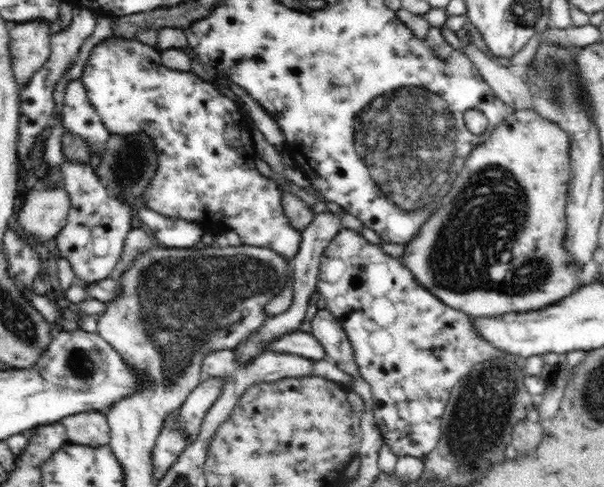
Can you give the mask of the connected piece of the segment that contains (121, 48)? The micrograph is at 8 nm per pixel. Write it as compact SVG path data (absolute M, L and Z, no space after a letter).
M117 37L116 39L107 38L91 51L89 60L85 62L82 77L80 78L83 86L85 86L89 102L96 109L96 113L100 116L101 122L110 134L137 135L138 133L144 133L154 141L158 160L153 177L143 190L142 201L147 207L168 218L184 219L194 224L199 223L201 227L205 227L205 223L211 221L211 223L219 225L220 229L234 230L241 238L241 243L255 247L271 248L278 255L283 255L288 261L292 262L300 248L302 240L301 232L291 227L288 217L283 211L281 205L281 190L276 187L276 183L271 177L263 176L255 166L254 160L257 158L257 153L255 152L256 145L251 138L251 127L249 127L249 123L243 121L244 117L242 117L239 107L233 99L225 96L211 82L197 76L192 70L185 72L167 68L160 59L160 53L161 49L158 46L145 46L143 43L137 41L137 39L123 39L122 37Z

